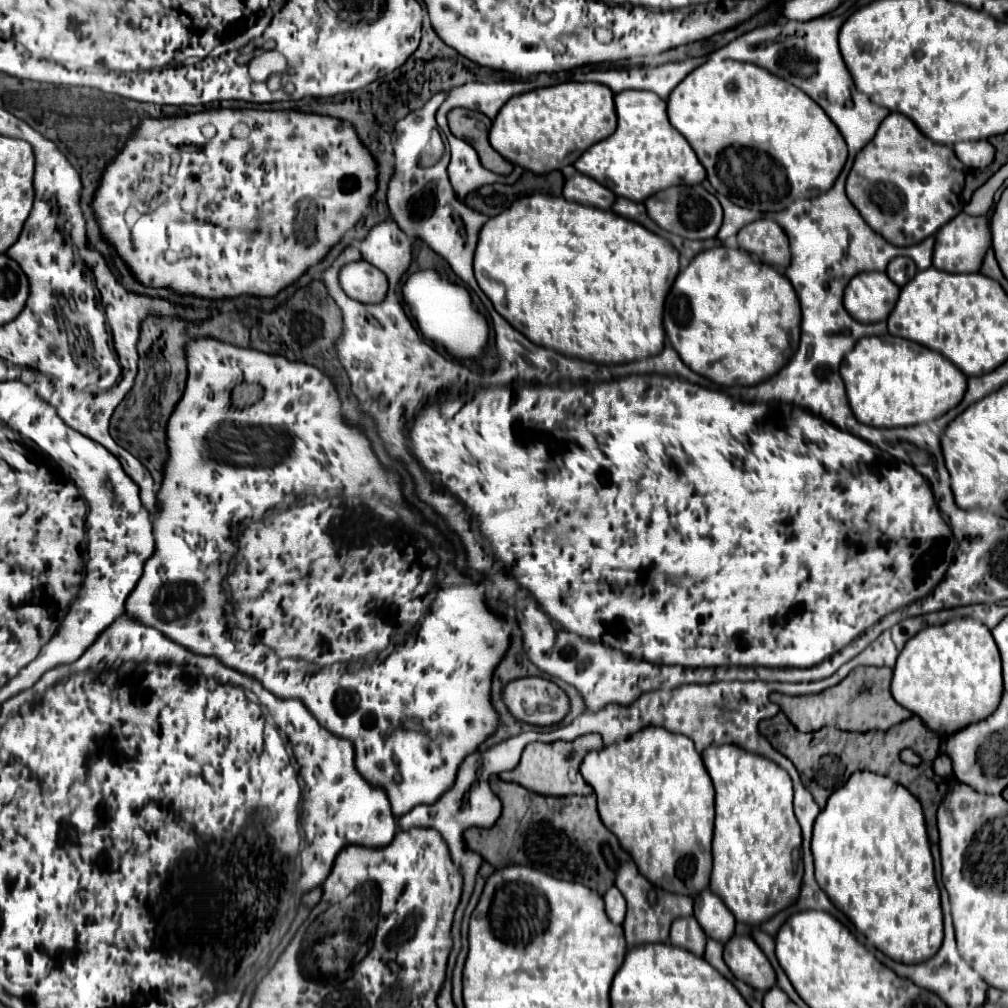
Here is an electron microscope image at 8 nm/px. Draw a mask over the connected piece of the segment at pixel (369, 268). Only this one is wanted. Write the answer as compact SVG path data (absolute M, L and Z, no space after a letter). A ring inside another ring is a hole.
M364 260L344 264L340 268L338 280L340 280L342 290L350 298L360 300L364 304L380 302L386 296L386 286L388 286L386 276Z

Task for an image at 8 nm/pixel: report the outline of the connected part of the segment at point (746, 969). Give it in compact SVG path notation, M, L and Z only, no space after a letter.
M734 934L728 942L724 942L724 962L738 980L750 984L756 990L766 992L776 982L776 974L768 958L746 934Z

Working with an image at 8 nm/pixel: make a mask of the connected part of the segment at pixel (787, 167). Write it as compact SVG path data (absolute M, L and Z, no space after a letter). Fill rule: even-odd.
M706 60L672 90L668 98L668 118L694 148L716 192L738 206L762 212L784 210L792 202L814 198L830 190L848 158L842 134L838 134L834 122L822 114L820 106L810 102L796 86L790 86L782 78L748 62Z

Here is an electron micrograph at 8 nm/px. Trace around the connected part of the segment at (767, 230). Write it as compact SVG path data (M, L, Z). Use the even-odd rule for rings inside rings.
M760 218L738 232L738 244L742 250L756 254L762 262L778 268L790 264L790 248L784 230L766 218Z

